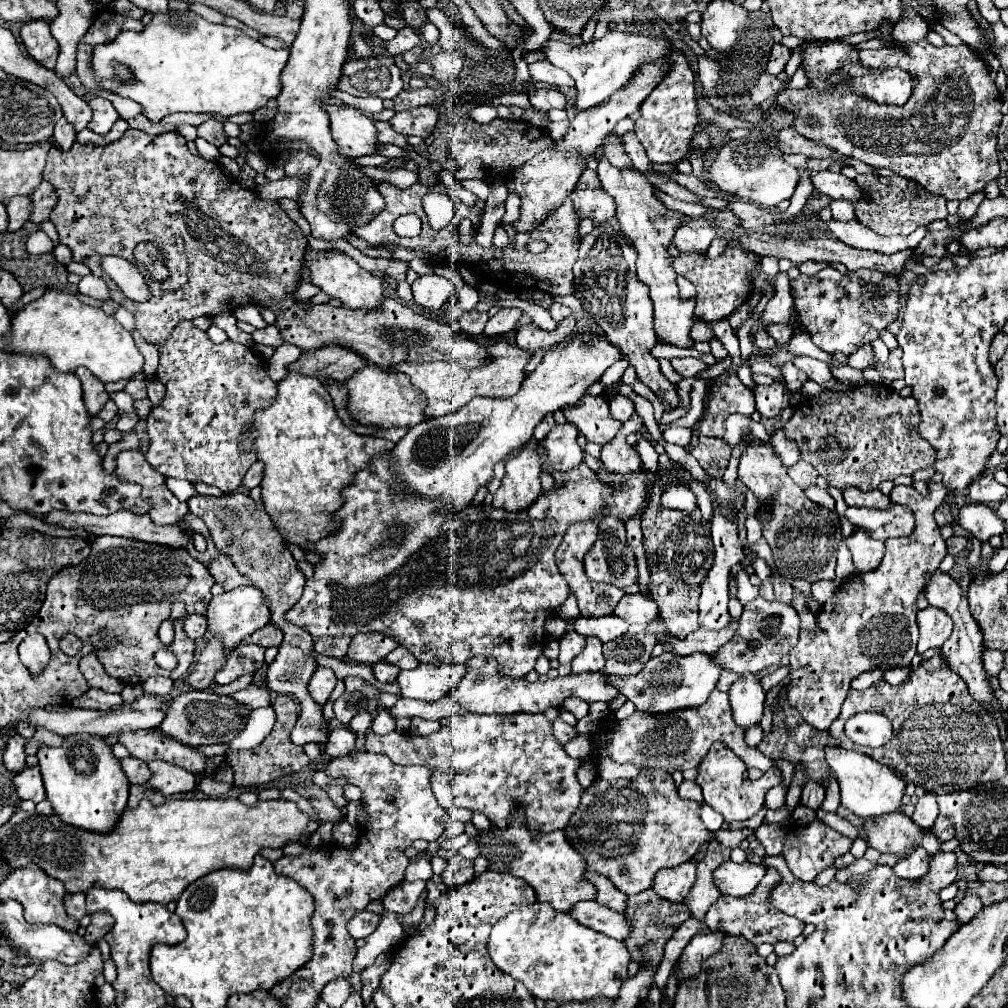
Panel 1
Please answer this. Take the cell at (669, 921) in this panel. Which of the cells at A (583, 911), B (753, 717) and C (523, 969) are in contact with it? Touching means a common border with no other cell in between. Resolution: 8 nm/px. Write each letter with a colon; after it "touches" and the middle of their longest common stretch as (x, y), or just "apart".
A: touches (628, 925)
B: apart
C: touches (627, 950)

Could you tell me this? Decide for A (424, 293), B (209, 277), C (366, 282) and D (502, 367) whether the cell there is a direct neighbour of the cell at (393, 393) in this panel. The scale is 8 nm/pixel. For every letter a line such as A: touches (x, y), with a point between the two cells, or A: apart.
A: apart
B: touches (379, 365)
C: apart
D: touches (414, 387)

